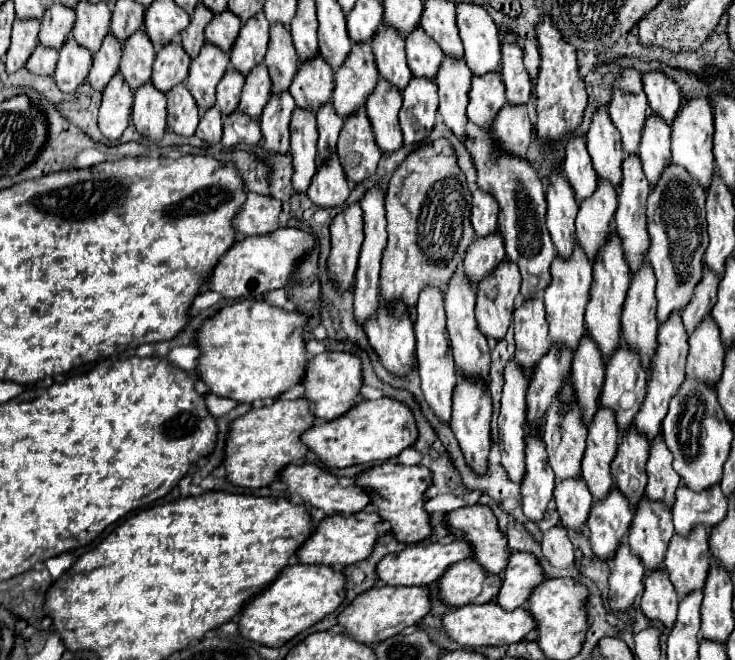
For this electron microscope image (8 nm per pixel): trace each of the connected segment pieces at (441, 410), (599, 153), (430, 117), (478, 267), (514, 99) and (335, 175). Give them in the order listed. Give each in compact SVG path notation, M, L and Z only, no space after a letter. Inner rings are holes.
M424 288L420 292L418 304L416 304L416 322L414 322L414 334L416 334L416 362L418 372L422 378L422 392L432 408L432 412L444 422L450 424L452 420L452 394L458 384L456 366L452 360L452 348L448 344L448 332L446 332L446 316L444 316L444 298L442 292L436 288Z
M600 108L592 116L586 142L588 142L588 152L592 156L592 164L598 178L610 182L614 188L620 188L620 182L622 182L620 164L624 162L624 152L620 148L620 134L608 120L606 108Z
M412 78L412 84L408 84L402 96L404 104L400 108L400 128L404 134L404 144L422 144L438 120L436 84Z
M500 232L484 238L476 238L464 258L464 276L468 282L478 286L490 272L504 260L504 244Z
M518 44L502 46L500 64L502 82L506 84L506 100L510 106L524 106L530 102L530 78L522 64L522 50Z
M332 156L332 160L328 160L326 166L318 168L306 194L314 206L326 210L338 208L346 202L346 198L350 196L350 186L338 162L338 156Z

